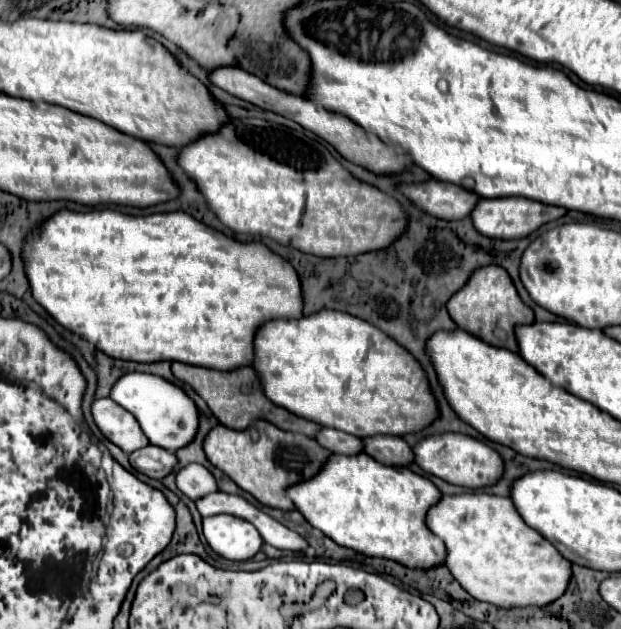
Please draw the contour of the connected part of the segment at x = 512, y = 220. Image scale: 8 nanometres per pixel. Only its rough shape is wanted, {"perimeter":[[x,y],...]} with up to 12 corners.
{"perimeter":[[525,197],[481,199],[479,233],[521,239],[567,209]]}

